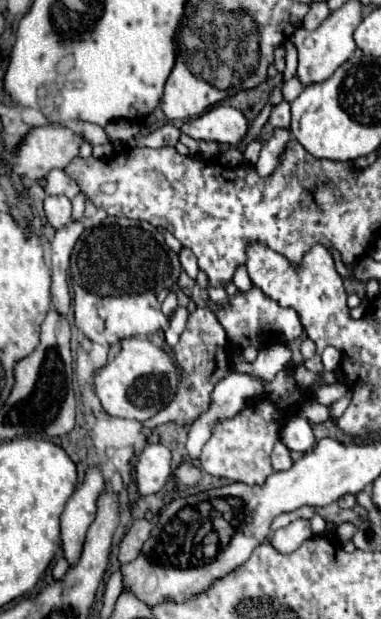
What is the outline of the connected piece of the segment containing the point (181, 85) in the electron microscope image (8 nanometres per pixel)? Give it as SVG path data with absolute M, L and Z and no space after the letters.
M176 57L176 67L166 81L166 91L160 103L164 115L174 119L190 119L200 115L210 105L224 99L224 91L212 87L204 79L196 79L192 71L188 71L182 57Z

